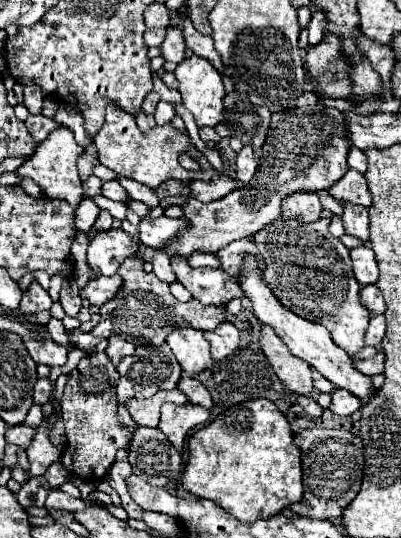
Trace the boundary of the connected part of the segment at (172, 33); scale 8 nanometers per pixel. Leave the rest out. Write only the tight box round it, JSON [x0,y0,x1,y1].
[161,26,185,64]

